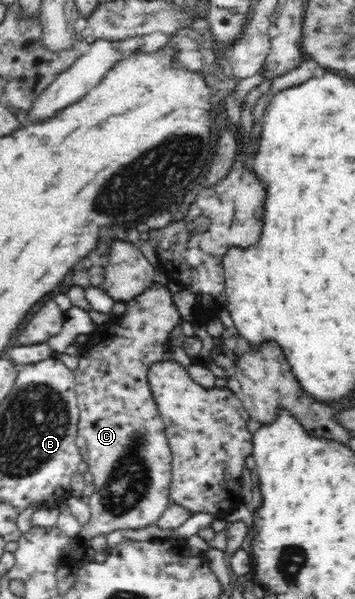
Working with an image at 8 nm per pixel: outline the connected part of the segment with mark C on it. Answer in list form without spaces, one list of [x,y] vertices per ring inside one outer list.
[[[154,283],[149,289],[146,289],[143,293],[136,295],[133,299],[126,302],[126,312],[122,315],[121,321],[118,323],[104,323],[97,326],[92,331],[93,337],[89,337],[89,345],[85,345],[85,349],[79,353],[79,362],[75,370],[76,374],[76,396],[78,408],[80,411],[79,421],[77,424],[77,437],[76,444],[80,454],[82,455],[82,461],[87,464],[87,470],[93,477],[93,487],[95,491],[89,497],[89,508],[91,508],[91,517],[87,524],[81,525],[81,532],[75,537],[76,543],[65,551],[65,554],[75,557],[75,553],[80,550],[83,551],[89,547],[90,541],[100,535],[109,535],[113,531],[121,531],[121,529],[144,529],[157,523],[157,519],[161,518],[161,515],[165,512],[165,509],[169,507],[170,487],[172,485],[172,451],[168,444],[168,438],[164,430],[164,423],[161,414],[156,406],[156,401],[152,396],[150,385],[148,384],[147,372],[149,366],[152,363],[161,361],[164,359],[164,354],[169,349],[169,334],[179,323],[182,318],[180,317],[177,306],[173,303],[171,298],[172,293],[169,291],[168,286],[162,286],[159,283]]]

